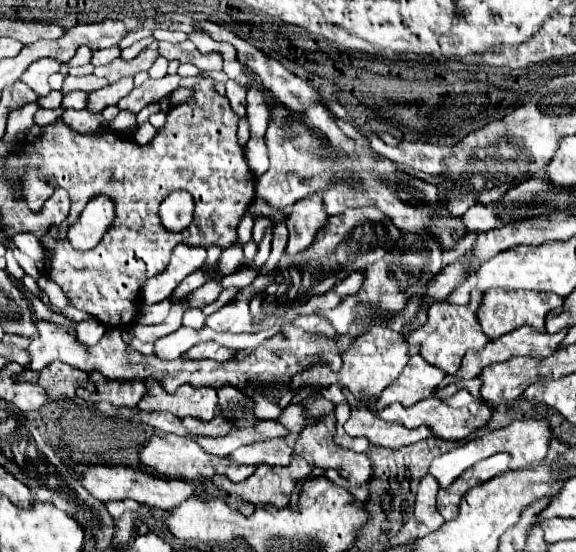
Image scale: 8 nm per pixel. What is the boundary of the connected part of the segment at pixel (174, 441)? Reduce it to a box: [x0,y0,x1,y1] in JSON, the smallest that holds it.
[142,434,206,480]

